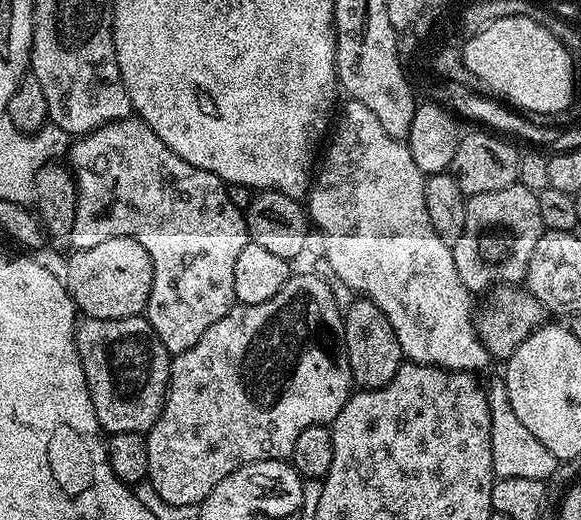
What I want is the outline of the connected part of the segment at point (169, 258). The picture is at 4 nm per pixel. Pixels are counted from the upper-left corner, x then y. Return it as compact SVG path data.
M137 118L117 120L92 130L86 136L77 137L68 149L68 168L73 173L75 186L78 188L78 205L75 221L68 237L69 243L74 243L75 249L91 248L100 246L100 242L108 242L108 238L120 238L121 236L132 236L142 243L144 250L148 250L148 254L152 258L152 294L146 303L144 313L146 320L152 326L156 338L160 338L160 342L164 342L164 346L170 353L177 354L196 346L196 342L200 342L200 334L204 334L204 330L208 330L208 326L212 326L212 322L220 322L220 318L224 318L224 314L228 314L228 310L234 307L236 301L232 286L232 273L236 267L236 257L240 255L240 250L244 250L244 246L248 242L243 209L232 206L224 181L208 170L200 170L196 166L184 162L184 158L180 158L168 146L164 146L164 142L160 142L160 138L156 138L153 130L144 121Z

